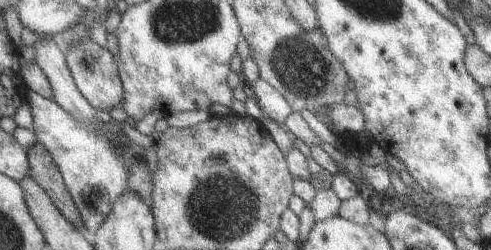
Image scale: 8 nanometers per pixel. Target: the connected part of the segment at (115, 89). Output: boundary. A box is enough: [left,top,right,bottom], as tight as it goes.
[64,37,124,110]

